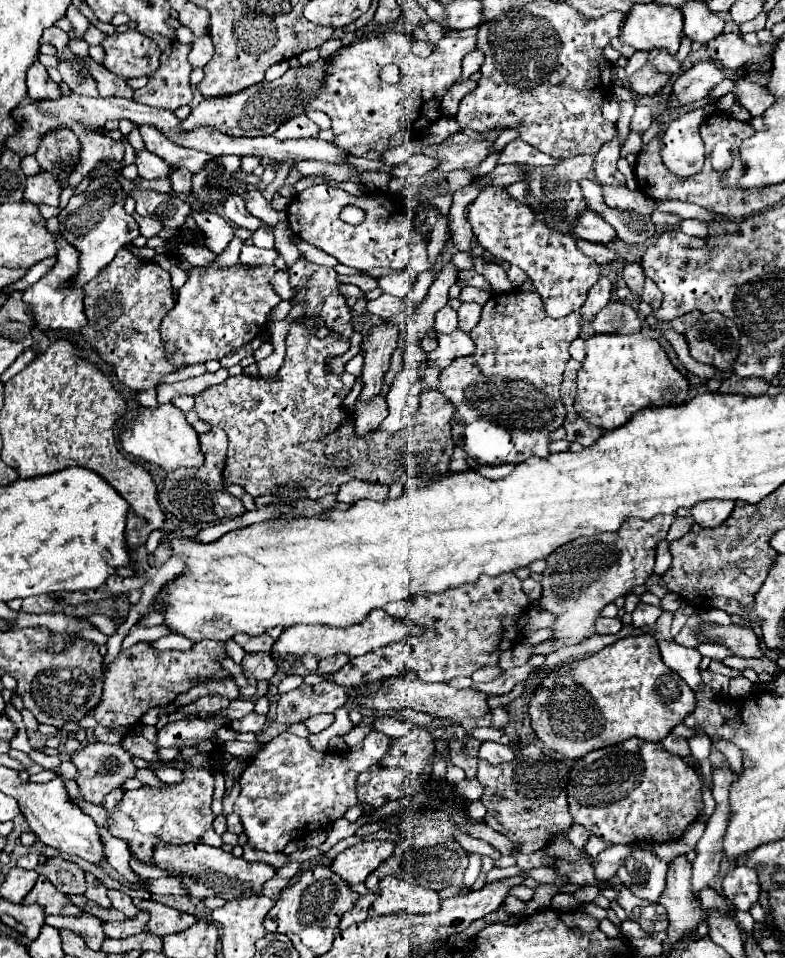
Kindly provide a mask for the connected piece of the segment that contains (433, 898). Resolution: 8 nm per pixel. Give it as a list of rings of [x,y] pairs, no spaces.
[[[386,876],[380,882],[380,894],[374,902],[374,912],[380,916],[388,914],[432,914],[440,910],[440,898],[434,890],[412,886],[400,878]]]

